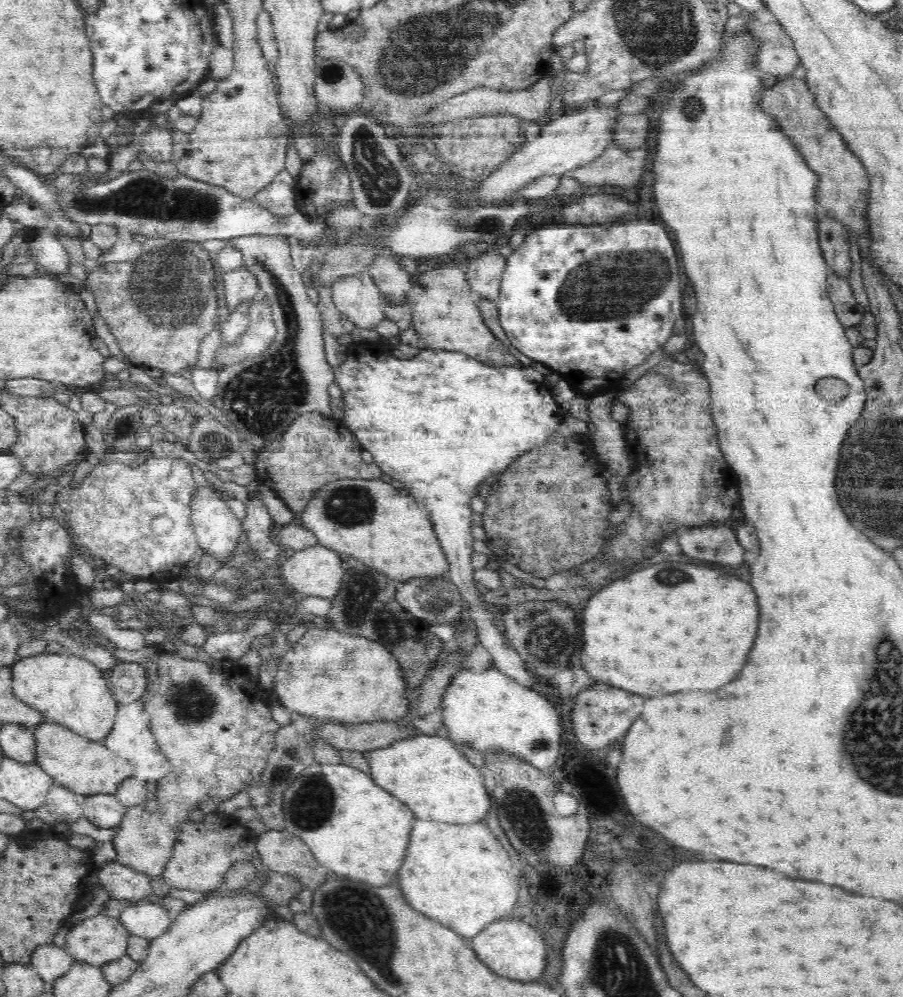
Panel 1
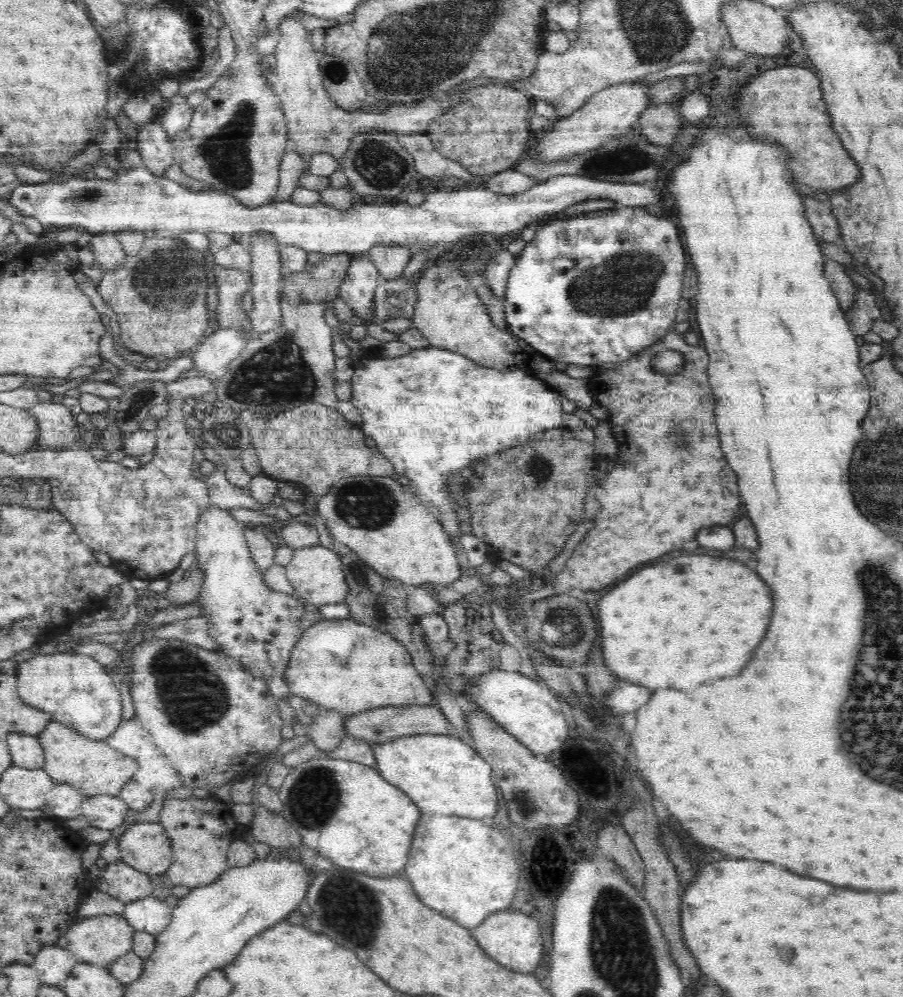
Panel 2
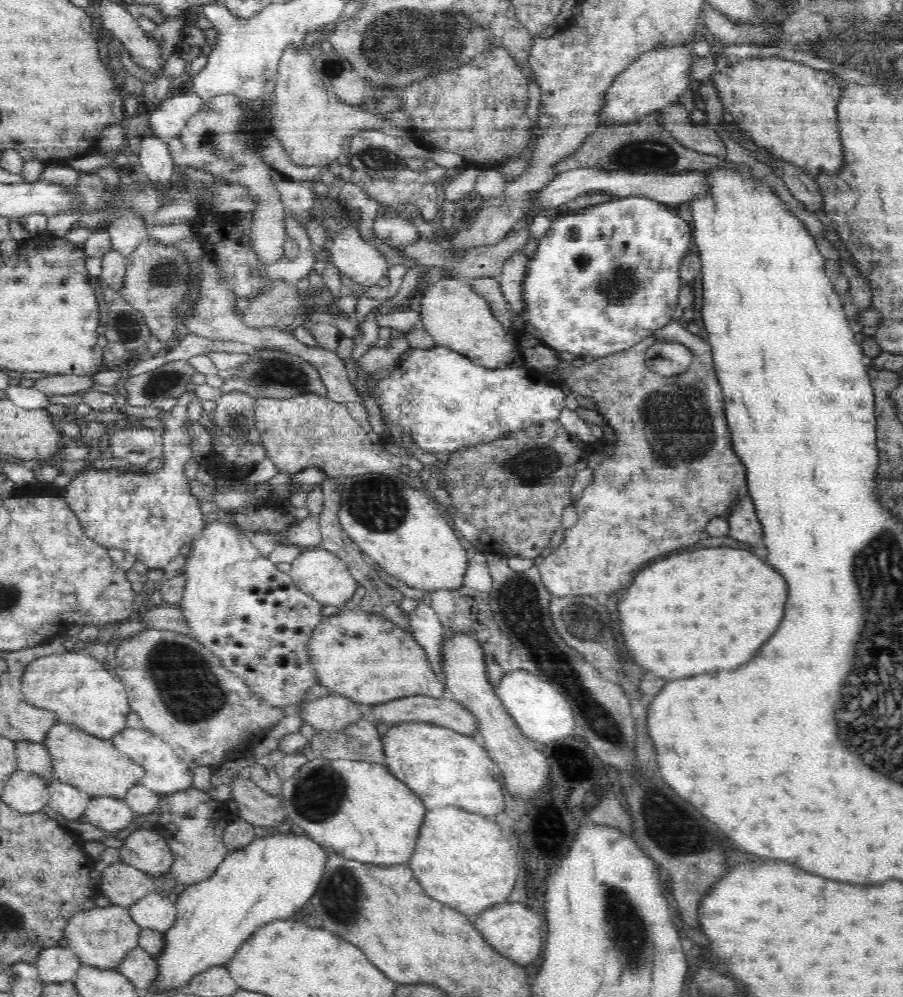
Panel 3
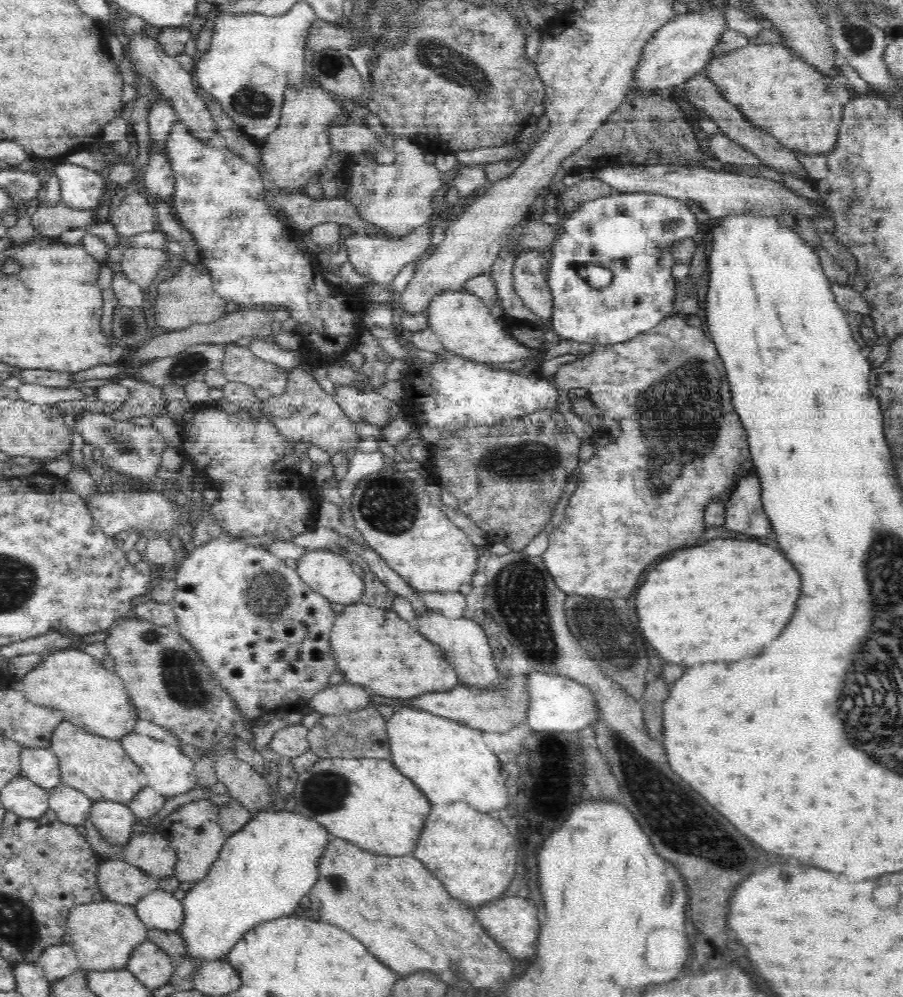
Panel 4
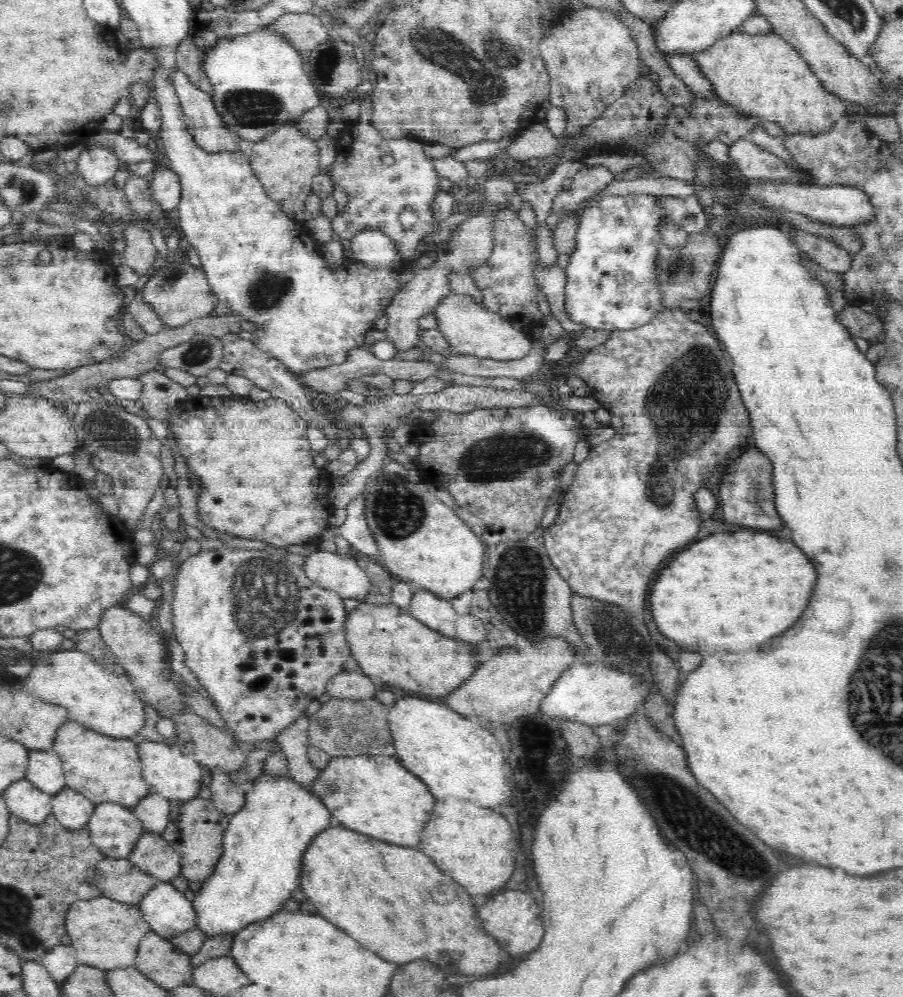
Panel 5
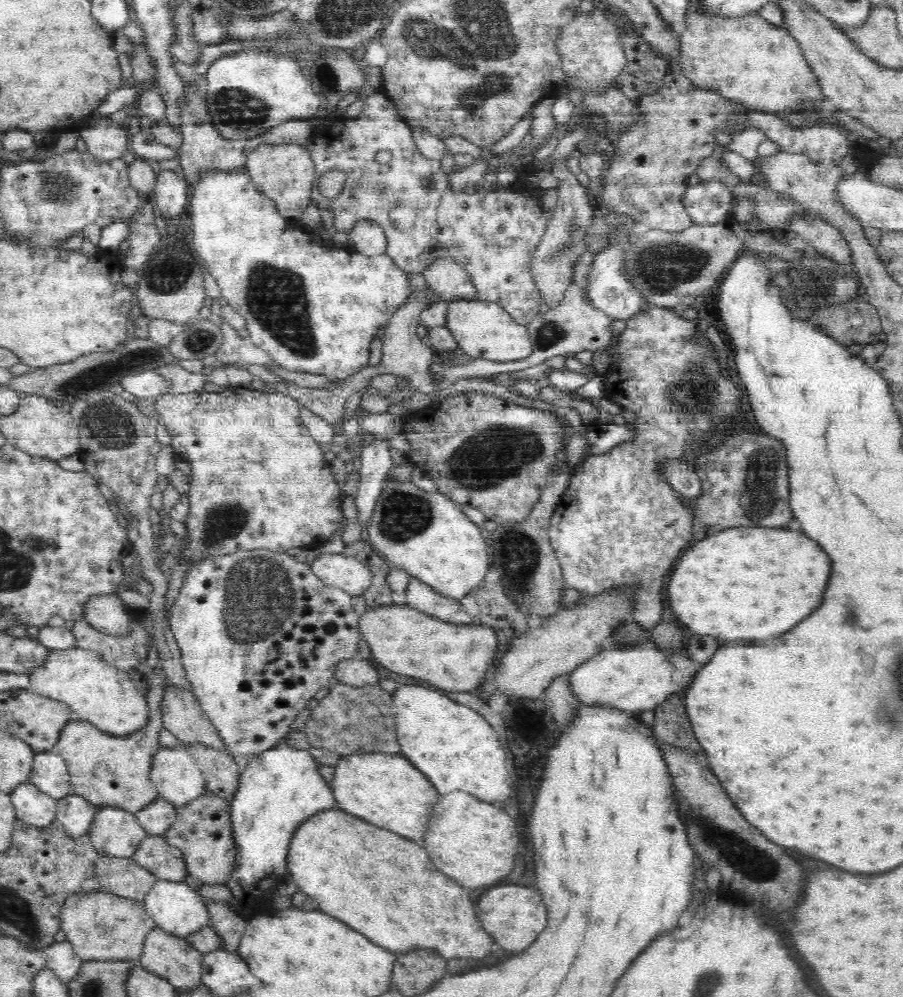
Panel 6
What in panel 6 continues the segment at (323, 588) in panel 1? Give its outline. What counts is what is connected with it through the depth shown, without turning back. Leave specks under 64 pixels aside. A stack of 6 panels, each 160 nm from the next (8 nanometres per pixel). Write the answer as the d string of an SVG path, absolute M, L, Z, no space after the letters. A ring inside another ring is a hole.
M344 552L324 553L310 564L310 568L326 586L341 588L352 596L370 591L372 573L359 560Z

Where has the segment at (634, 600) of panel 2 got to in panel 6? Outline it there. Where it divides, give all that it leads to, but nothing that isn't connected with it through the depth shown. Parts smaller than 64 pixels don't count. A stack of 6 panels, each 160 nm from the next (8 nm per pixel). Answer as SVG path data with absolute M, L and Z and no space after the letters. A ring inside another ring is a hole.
M732 527L715 533L710 532L705 538L686 548L684 553L678 557L673 568L666 588L666 592L668 592L666 600L675 614L674 619L691 634L714 636L718 640L752 640L752 638L762 640L766 636L788 632L792 626L796 626L800 620L804 620L818 608L818 604L822 602L822 594L824 594L826 582L828 582L828 576L830 576L830 568L832 566L830 566L830 558L826 556L826 552L814 540L808 540L808 536L804 536L798 531L790 532L790 530L780 530L780 528Z

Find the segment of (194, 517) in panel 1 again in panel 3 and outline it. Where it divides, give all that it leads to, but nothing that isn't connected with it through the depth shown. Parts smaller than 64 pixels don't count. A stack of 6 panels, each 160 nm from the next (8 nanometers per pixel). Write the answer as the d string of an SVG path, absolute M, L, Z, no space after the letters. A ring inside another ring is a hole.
M230 520L208 523L192 543L186 558L181 572L186 577L186 586L178 606L192 629L192 636L218 656L224 668L244 680L252 695L279 709L301 703L302 694L317 684L315 668L309 663L307 642L314 627L324 619L322 604L296 588L289 573L283 573L262 555Z

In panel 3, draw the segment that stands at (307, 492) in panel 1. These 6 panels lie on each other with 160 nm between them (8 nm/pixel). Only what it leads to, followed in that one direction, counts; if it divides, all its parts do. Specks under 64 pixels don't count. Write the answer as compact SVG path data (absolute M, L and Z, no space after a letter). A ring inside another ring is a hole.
M300 394L294 398L260 398L250 408L250 416L255 420L255 426L260 434L259 442L264 447L266 458L276 465L278 473L288 473L292 477L304 469L319 468L325 478L359 476L370 473L393 473L401 465L400 456L386 452L382 444L374 444L368 439L367 433L360 427L354 417L348 413L344 403L334 402L327 396L317 394Z

